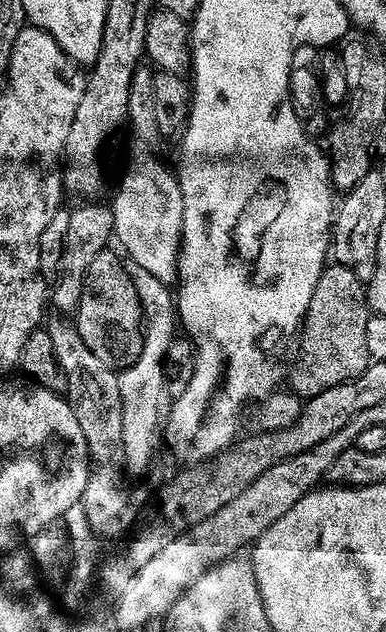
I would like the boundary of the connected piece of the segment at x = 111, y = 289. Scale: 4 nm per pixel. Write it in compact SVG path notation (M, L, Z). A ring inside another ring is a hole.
M106 247L91 259L91 267L87 267L85 272L83 295L77 304L75 324L83 343L87 343L103 363L124 367L132 365L133 358L141 354L143 314L126 262L118 257L112 253L112 248Z

